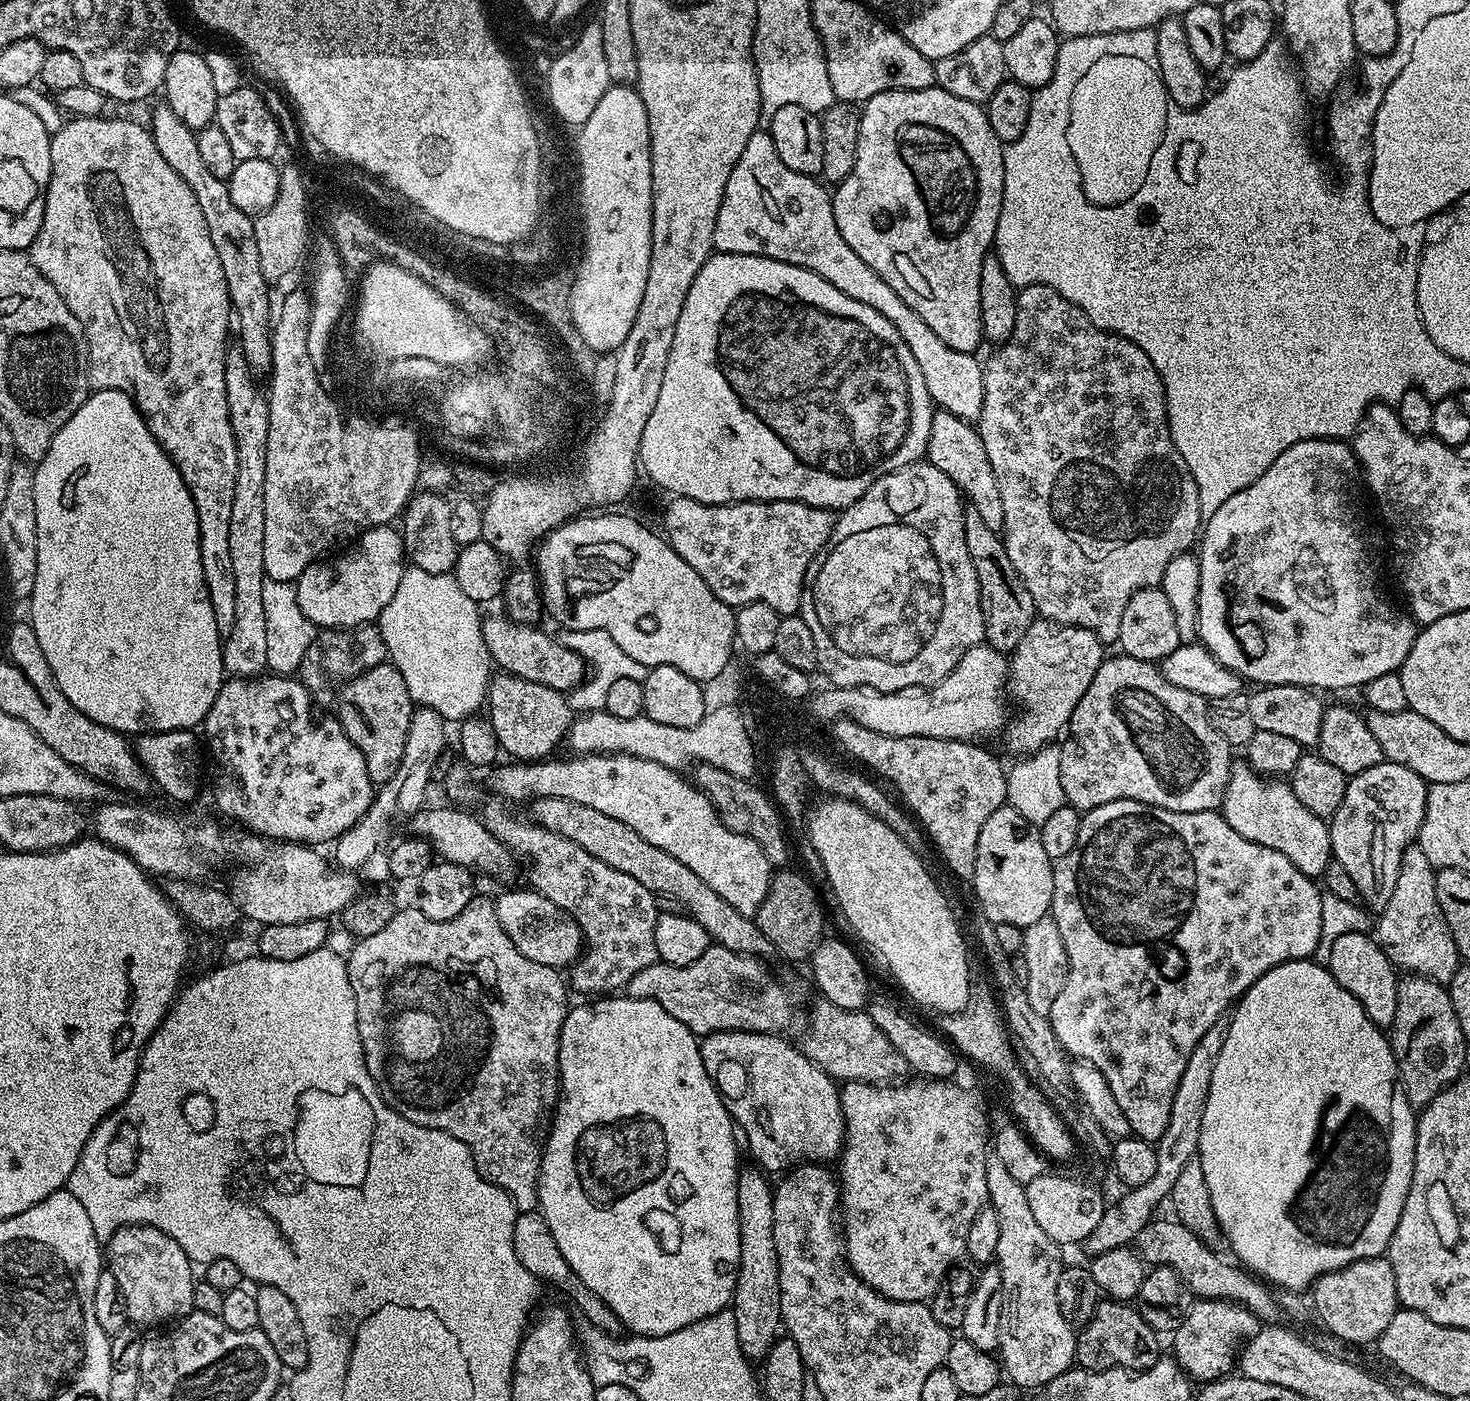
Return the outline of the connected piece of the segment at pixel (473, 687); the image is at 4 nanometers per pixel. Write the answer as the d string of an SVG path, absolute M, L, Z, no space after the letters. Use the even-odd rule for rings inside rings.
M408 566L402 574L402 582L398 582L398 590L394 590L394 598L390 598L378 621L391 663L402 674L410 698L417 705L434 709L445 722L464 720L479 708L481 711L486 704L488 681L494 665L482 638L482 615L476 608L479 608L477 601L466 598L455 575L446 572L430 574L421 568Z

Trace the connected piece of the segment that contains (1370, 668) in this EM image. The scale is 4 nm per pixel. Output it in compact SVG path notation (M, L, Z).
M1340 438L1294 442L1294 446L1290 446L1290 450L1282 450L1282 454L1274 458L1271 466L1257 480L1250 482L1250 486L1246 486L1246 490L1238 490L1234 498L1226 498L1226 502L1222 502L1222 506L1218 506L1218 510L1214 510L1214 514L1203 525L1202 539L1198 544L1200 558L1198 640L1212 651L1214 658L1218 658L1222 666L1226 666L1245 681L1253 680L1253 685L1256 686L1299 684L1302 688L1313 690L1356 687L1359 689L1382 674L1396 672L1410 654L1412 643L1416 641L1417 625L1407 611L1399 612L1380 593L1380 588L1376 585L1376 568L1372 565L1368 544L1360 533L1359 522L1356 521L1356 508L1348 504L1348 491L1355 486L1356 476L1358 480L1358 461L1351 443Z

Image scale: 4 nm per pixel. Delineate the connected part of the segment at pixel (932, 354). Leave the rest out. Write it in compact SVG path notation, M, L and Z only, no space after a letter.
M766 130L750 134L750 142L742 149L730 178L726 178L726 190L718 218L714 226L712 246L716 252L746 254L747 256L769 256L778 262L787 262L818 274L830 286L842 290L854 302L862 302L878 314L882 314L902 334L906 346L914 354L918 366L924 372L924 381L933 401L945 409L952 410L956 404L956 384L979 389L984 382L981 361L971 352L959 352L948 348L850 246L834 222L832 197L829 189L819 179L798 174L778 158L774 150L772 135Z

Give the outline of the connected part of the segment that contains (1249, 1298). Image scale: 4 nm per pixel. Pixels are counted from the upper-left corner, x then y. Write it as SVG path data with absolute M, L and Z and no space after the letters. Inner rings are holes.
M1154 1218L1150 1221L1134 1241L1135 1251L1140 1253L1145 1265L1172 1268L1179 1273L1179 1283L1183 1286L1185 1284L1193 1292L1193 1297L1202 1300L1229 1300L1231 1304L1243 1304L1251 1316L1255 1316L1268 1326L1279 1321L1276 1319L1282 1316L1280 1303L1265 1283L1259 1282L1235 1263L1227 1264L1218 1253L1207 1248L1209 1245L1197 1233L1192 1232L1178 1219L1160 1219Z

